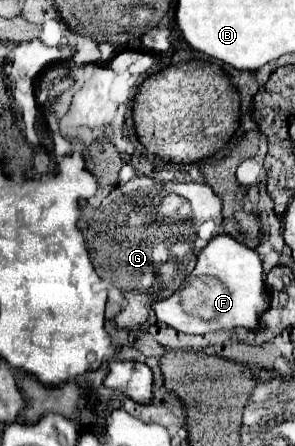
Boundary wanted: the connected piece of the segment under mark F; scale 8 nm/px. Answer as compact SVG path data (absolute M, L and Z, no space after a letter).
M217 235L199 253L197 267L171 301L155 303L157 319L181 333L193 335L235 327L255 331L259 327L261 313L269 307L261 271L261 259L253 249L231 239L229 235Z

